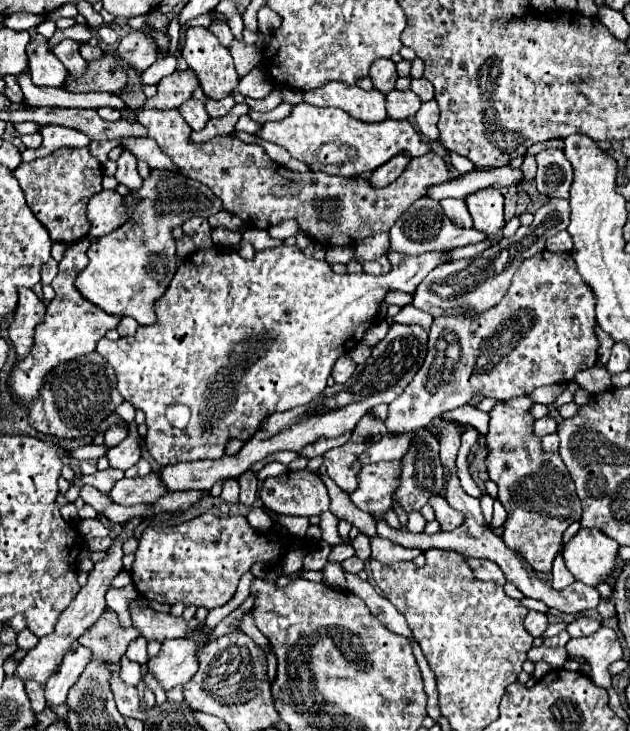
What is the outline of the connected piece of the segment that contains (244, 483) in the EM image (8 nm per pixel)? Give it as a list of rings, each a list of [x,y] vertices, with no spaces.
[[[246,470],[240,478],[240,502],[250,506],[254,500],[256,500],[256,490],[258,490],[258,478],[256,478],[256,472],[252,470]]]

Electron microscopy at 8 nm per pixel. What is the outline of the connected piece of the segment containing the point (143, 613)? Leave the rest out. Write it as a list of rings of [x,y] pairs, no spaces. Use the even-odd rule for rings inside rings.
[[[136,600],[130,602],[130,614],[132,614],[134,628],[140,630],[140,636],[144,636],[148,642],[152,640],[162,642],[166,638],[184,638],[190,630],[196,630],[202,626],[194,618],[186,622],[184,618],[176,618],[172,614],[164,614],[164,612],[146,608],[146,606],[138,606]]]

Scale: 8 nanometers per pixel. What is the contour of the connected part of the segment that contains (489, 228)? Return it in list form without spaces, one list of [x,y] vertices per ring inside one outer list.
[[[484,188],[466,198],[466,206],[472,214],[474,228],[486,236],[498,236],[504,228],[504,196],[496,188]]]

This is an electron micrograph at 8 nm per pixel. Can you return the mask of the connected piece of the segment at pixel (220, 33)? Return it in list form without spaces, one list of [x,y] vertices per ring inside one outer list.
[[[216,22],[210,26],[210,30],[220,38],[220,42],[224,42],[224,46],[230,46],[230,28],[226,22]]]

